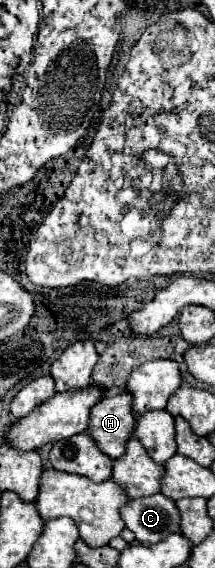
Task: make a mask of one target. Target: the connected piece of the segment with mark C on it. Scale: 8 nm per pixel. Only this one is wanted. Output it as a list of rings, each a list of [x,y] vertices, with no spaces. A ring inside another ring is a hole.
[[[162,494],[128,500],[120,508],[120,516],[142,544],[154,544],[178,530],[178,508]]]

